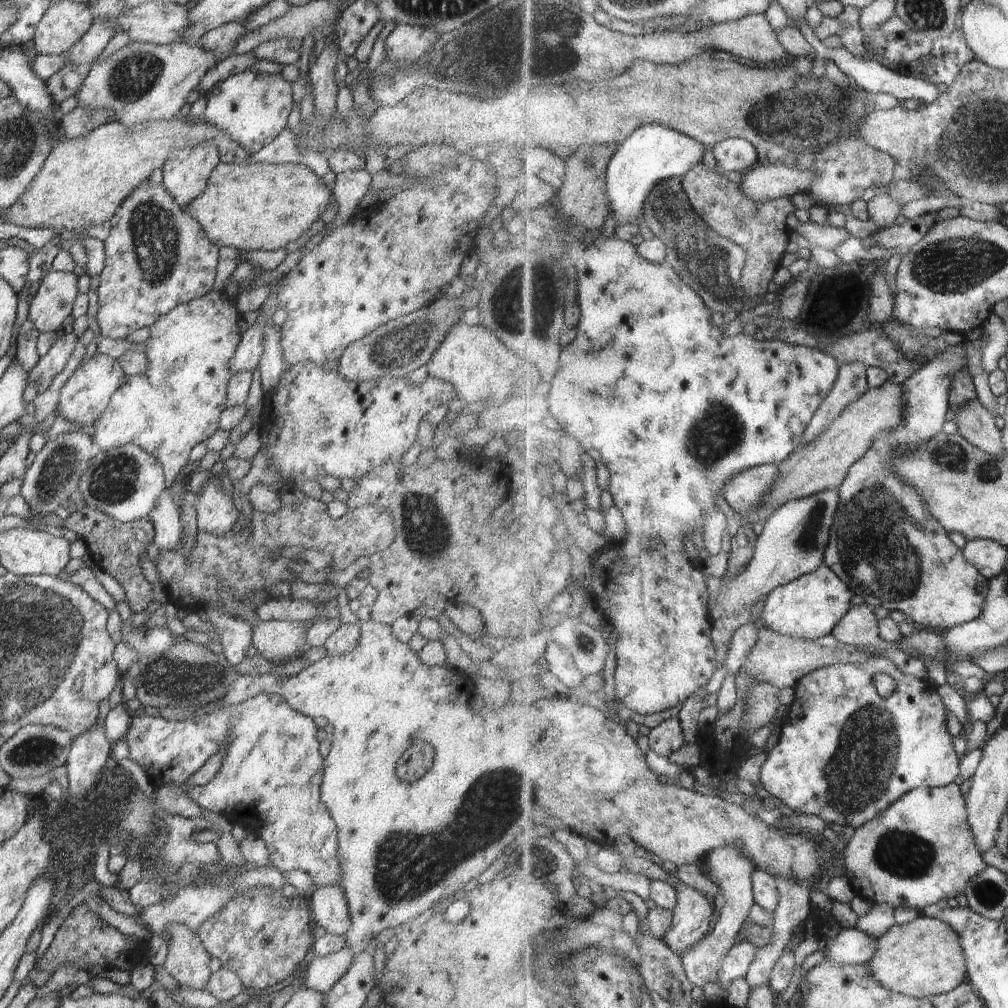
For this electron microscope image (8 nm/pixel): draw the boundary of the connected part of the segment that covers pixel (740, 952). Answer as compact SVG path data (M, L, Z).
M744 940L738 943L725 958L720 971L720 984L729 989L736 979L744 978L757 957L757 947L753 942Z

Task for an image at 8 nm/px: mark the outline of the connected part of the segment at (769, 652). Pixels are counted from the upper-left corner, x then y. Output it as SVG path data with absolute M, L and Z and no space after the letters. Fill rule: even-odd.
M762 613L755 624L759 628L760 638L742 669L748 671L749 675L754 675L759 682L769 682L775 684L777 688L793 691L806 675L824 667L831 667L837 664L865 663L870 659L886 657L882 656L878 647L866 648L864 646L851 645L840 641L833 634L818 640L785 635L773 629L762 617Z

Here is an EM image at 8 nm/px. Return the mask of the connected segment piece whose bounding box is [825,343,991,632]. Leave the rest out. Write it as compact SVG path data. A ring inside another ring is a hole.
M958 344L955 346L955 350L950 350L944 354L939 354L939 356L929 363L926 367L916 371L916 374L905 382L904 386L907 389L905 392L905 416L903 425L896 427L895 429L887 430L884 434L880 434L879 438L875 440L874 447L868 451L868 454L860 459L854 467L851 468L848 478L842 487L839 488L841 492L841 503L840 508L836 517L835 526L831 532L831 543L827 548L827 556L825 563L830 566L830 568L835 569L836 574L846 582L846 584L853 590L854 594L858 594L865 599L866 603L873 606L884 606L889 611L892 610L902 610L906 614L908 621L912 621L916 627L940 630L942 632L947 632L954 627L959 627L960 625L966 624L967 622L976 620L982 616L984 610L986 609L988 595L991 594L991 580L980 572L976 565L968 562L967 558L964 556L963 550L954 544L954 540L950 538L950 534L946 532L946 527L940 524L938 519L934 520L932 514L930 514L929 504L926 504L924 500L925 496L913 485L910 484L900 473L897 473L897 468L893 465L896 459L900 459L905 454L905 449L907 448L908 458L916 450L919 444L930 442L930 440L935 439L939 434L944 433L944 424L952 416L953 412L951 410L951 386L952 381L955 376L961 372L964 367L967 366L967 350L965 349L965 344Z

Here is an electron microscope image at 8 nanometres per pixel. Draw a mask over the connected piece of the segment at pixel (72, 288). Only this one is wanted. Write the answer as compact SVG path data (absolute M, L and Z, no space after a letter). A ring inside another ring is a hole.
M48 270L42 278L42 283L33 297L27 318L34 322L38 333L56 332L62 322L70 316L72 304L78 296L77 276L72 272Z

